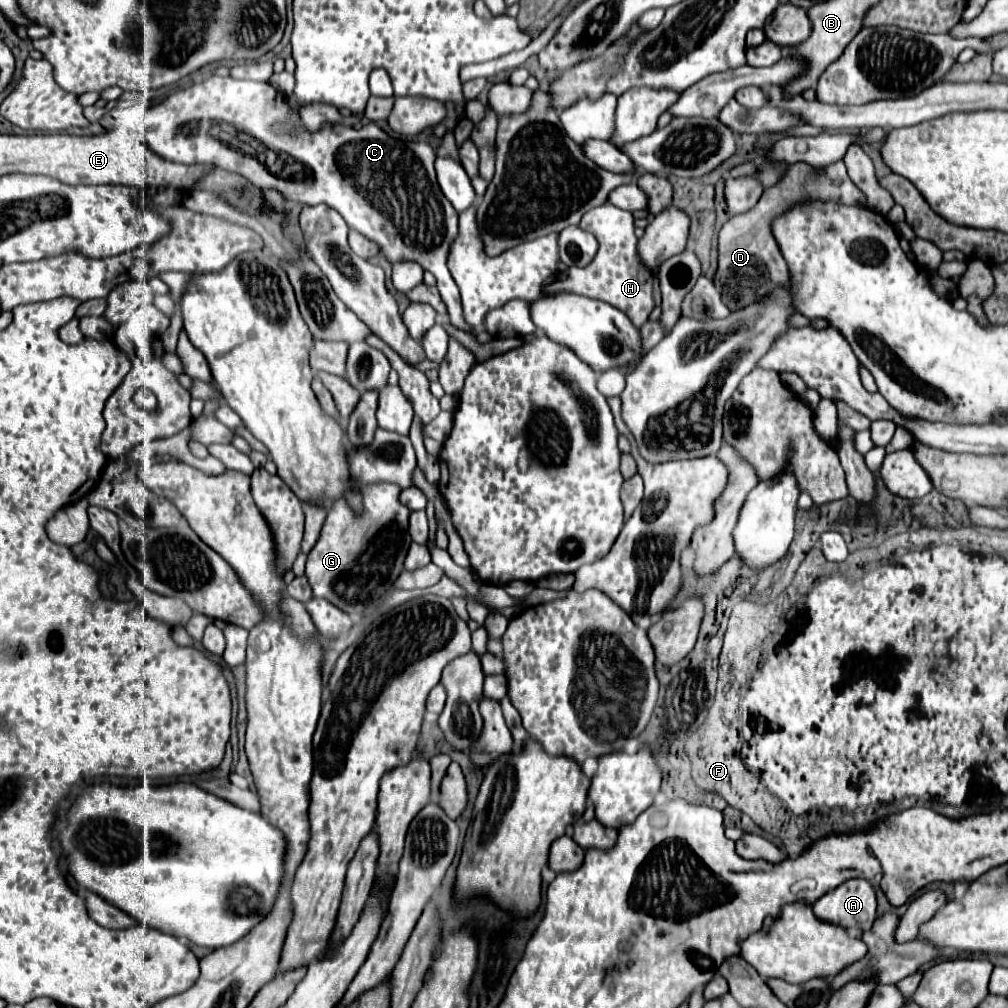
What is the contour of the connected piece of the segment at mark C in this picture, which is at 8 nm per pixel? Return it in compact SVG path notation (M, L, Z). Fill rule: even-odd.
M209 77L207 81L177 91L165 101L151 105L148 109L144 110L140 103L139 108L135 105L133 110L117 107L104 118L108 118L111 122L109 130L104 133L133 131L141 135L149 143L149 147L167 161L185 163L185 165L213 163L221 169L235 171L247 177L257 187L275 189L289 201L297 201L303 205L319 205L319 203L329 205L331 209L339 211L339 215L347 221L351 229L357 229L359 233L375 241L381 247L381 253L391 263L415 261L423 269L431 271L439 281L439 293L443 297L443 303L447 305L451 325L467 329L467 323L463 321L459 289L447 269L449 247L457 235L457 213L455 209L451 209L449 201L445 199L445 195L437 185L435 169L433 169L435 151L429 143L393 139L385 131L381 131L375 123L363 125L361 129L353 129L347 125L323 125L323 129L315 133L307 133L307 129L301 127L301 119L295 113L295 109L291 109L287 97L281 91L277 91L273 85L259 83L259 81L241 81L231 77ZM275 123L293 123L297 125L297 133L275 135L271 129ZM239 133L257 139L261 143L259 151L249 153L249 145L239 147L237 143Z

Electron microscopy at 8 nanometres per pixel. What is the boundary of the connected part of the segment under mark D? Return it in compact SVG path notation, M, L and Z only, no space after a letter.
M843 161L827 165L823 175L817 175L815 169L805 163L795 163L789 169L783 163L759 163L759 167L761 173L757 177L763 183L763 187L775 185L781 175L783 181L779 181L779 185L771 189L765 189L759 203L753 209L741 215L733 215L721 227L717 241L717 271L713 275L713 285L719 289L723 303L731 311L743 309L743 305L751 305L751 301L757 301L759 297L763 297L763 293L771 293L771 289L777 289L779 285L789 285L787 263L779 247L775 245L775 239L771 237L771 221L775 215L785 213L791 207L791 203L799 203L805 199L839 201L845 205L865 205L865 195L849 179Z

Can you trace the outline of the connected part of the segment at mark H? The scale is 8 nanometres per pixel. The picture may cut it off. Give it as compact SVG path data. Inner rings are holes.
M601 205L587 211L579 225L581 229L593 233L599 241L599 251L595 259L587 267L569 267L565 271L559 271L559 277L551 277L551 281L543 285L543 293L571 291L605 301L623 311L631 319L631 323L641 329L641 325L649 319L649 313L653 311L653 273L643 267L637 257L637 237L633 233L635 227L631 213L617 209L615 205Z

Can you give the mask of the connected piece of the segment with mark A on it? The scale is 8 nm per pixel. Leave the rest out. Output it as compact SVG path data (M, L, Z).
M849 879L813 903L813 913L825 923L869 931L875 923L875 889L865 879Z

